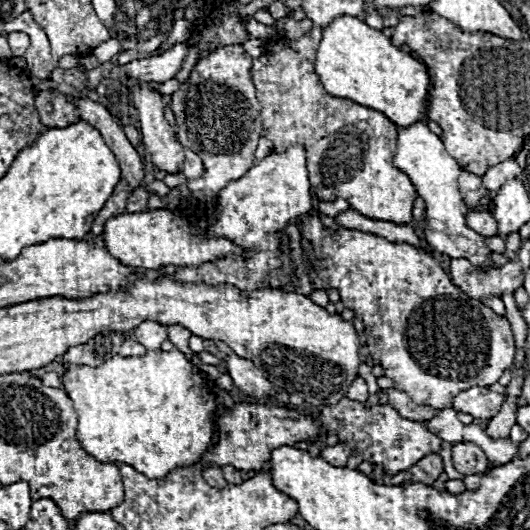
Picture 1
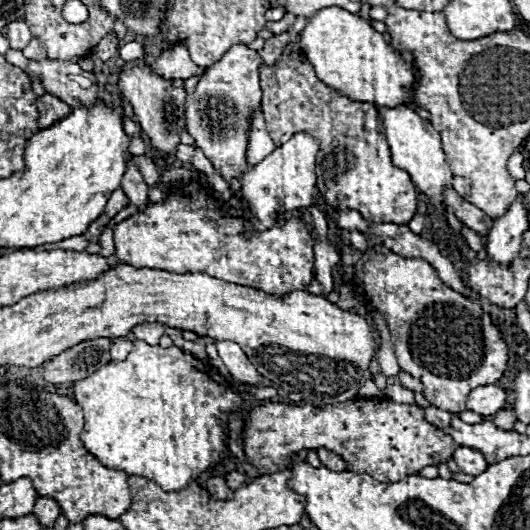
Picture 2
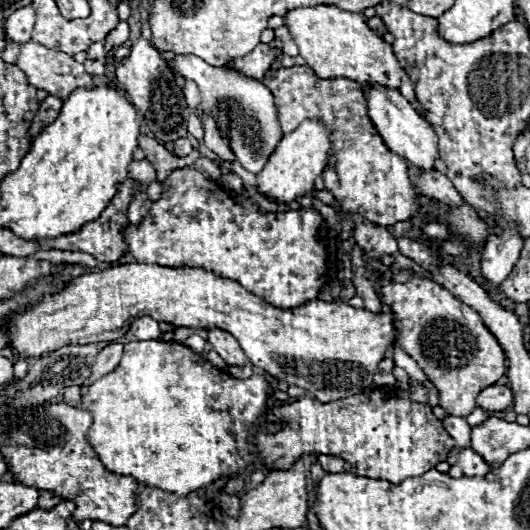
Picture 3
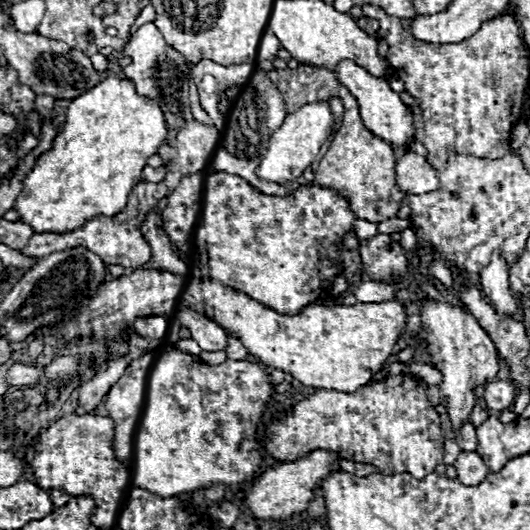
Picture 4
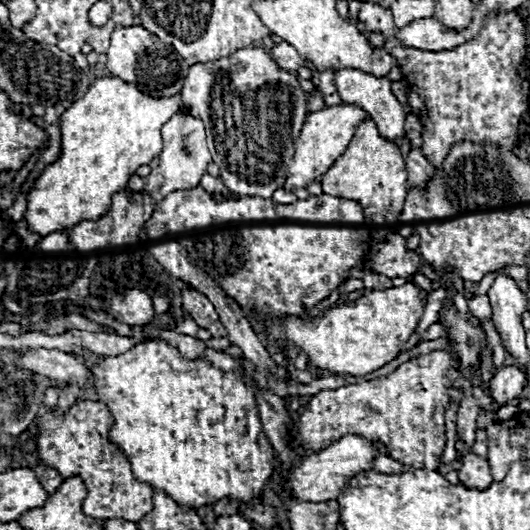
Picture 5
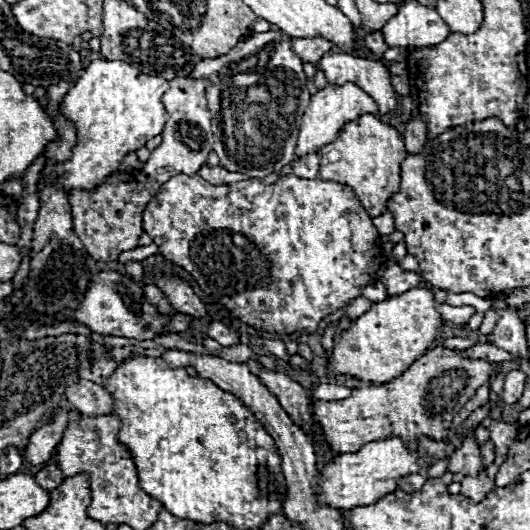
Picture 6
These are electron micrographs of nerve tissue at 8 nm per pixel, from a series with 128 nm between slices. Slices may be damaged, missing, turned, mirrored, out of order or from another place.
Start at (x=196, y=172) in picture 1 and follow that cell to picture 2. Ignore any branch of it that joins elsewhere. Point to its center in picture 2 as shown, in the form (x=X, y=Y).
(x=185, y=154)

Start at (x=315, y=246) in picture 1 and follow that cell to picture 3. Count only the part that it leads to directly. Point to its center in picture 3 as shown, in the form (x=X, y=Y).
(x=447, y=338)

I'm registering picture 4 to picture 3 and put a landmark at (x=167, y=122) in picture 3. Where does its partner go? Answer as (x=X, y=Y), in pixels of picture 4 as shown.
(x=180, y=126)

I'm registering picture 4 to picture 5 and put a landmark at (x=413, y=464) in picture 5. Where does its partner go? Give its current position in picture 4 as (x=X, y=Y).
(x=411, y=470)

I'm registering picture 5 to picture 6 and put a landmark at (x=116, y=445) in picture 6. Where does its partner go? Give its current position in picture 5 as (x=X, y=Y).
(x=115, y=436)

